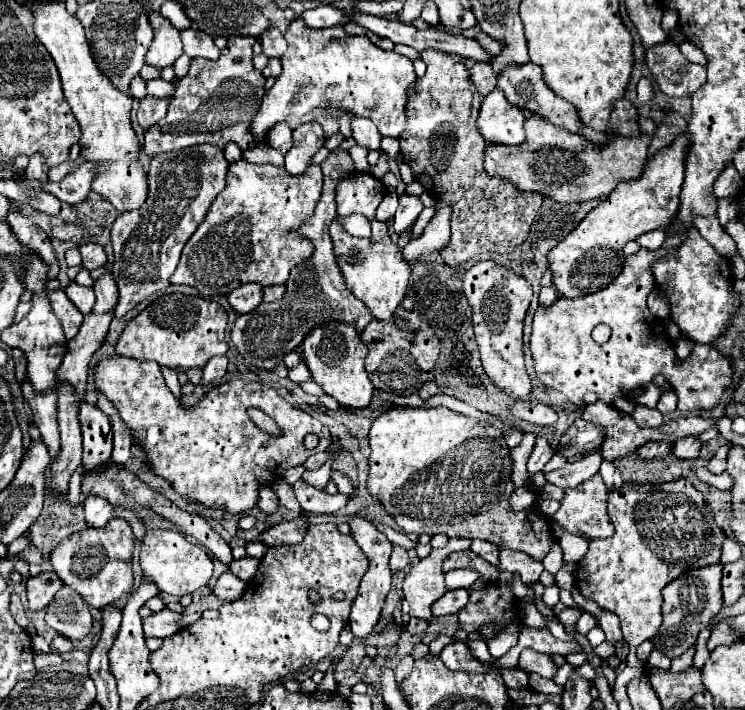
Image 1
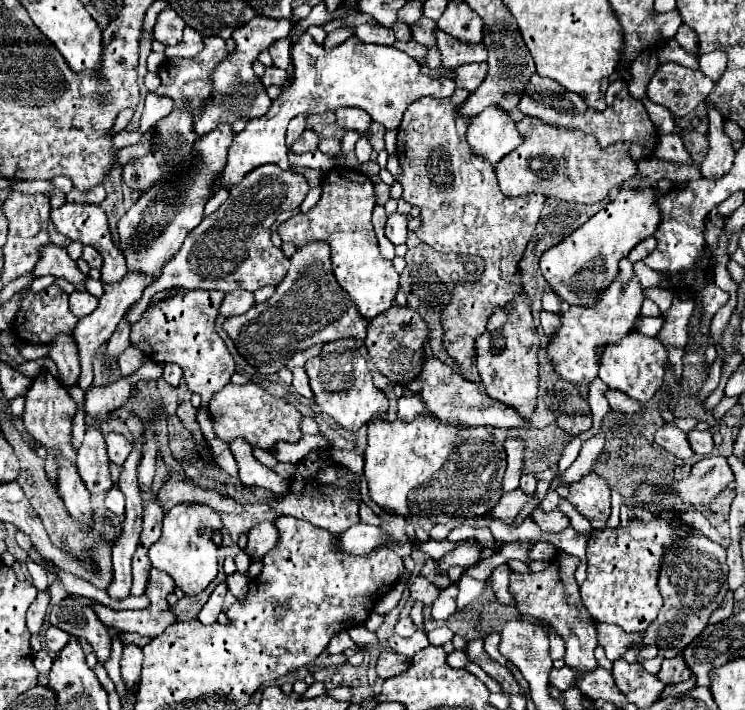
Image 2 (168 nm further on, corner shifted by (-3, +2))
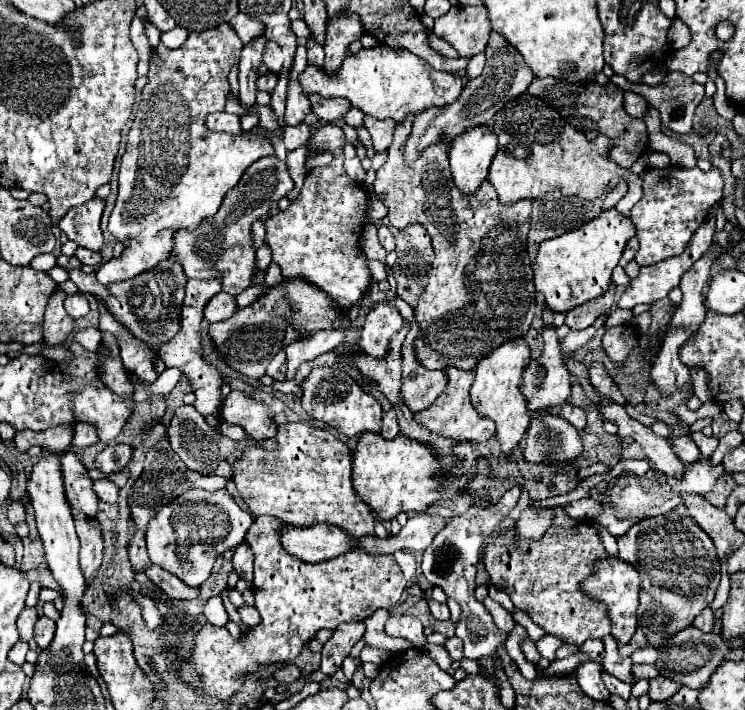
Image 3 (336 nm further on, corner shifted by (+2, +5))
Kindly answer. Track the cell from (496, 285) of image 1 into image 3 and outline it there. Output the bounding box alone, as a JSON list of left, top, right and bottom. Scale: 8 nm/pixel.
[470,337,532,455]

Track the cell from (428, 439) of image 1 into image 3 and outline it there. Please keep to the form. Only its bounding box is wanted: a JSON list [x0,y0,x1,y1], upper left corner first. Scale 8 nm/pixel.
[352,431,480,521]

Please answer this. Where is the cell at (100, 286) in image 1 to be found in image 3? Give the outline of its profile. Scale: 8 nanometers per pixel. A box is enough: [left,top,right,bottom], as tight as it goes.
[58,197,104,251]

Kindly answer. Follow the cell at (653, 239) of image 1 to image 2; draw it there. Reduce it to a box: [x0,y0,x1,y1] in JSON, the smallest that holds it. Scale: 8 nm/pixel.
[629,236,655,262]

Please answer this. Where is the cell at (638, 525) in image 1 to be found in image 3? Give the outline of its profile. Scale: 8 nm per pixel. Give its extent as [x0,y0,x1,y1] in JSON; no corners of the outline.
[582,557,640,643]

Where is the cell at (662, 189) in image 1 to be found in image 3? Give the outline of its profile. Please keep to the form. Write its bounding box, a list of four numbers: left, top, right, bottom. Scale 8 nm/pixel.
[532,209,636,313]

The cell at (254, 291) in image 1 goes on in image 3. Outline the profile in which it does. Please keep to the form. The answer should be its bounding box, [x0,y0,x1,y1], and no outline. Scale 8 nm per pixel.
[204,291,238,323]

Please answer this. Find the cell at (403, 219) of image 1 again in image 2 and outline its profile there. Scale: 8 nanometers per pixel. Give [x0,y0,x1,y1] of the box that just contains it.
[385,212,411,246]

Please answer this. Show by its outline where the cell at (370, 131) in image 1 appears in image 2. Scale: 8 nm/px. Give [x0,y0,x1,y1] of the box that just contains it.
[333,108,371,132]

